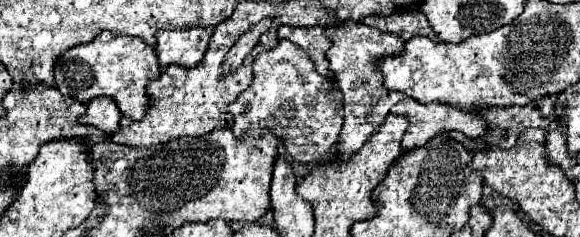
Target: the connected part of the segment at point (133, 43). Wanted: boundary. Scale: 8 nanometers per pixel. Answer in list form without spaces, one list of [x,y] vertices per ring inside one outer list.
[[[104,30],[92,42],[64,52],[60,64],[56,64],[54,68],[54,78],[58,90],[64,96],[72,96],[82,104],[88,104],[92,98],[98,96],[108,96],[118,104],[122,116],[140,120],[150,108],[146,86],[150,80],[156,80],[160,72],[162,68],[152,46],[144,44],[140,38]]]

